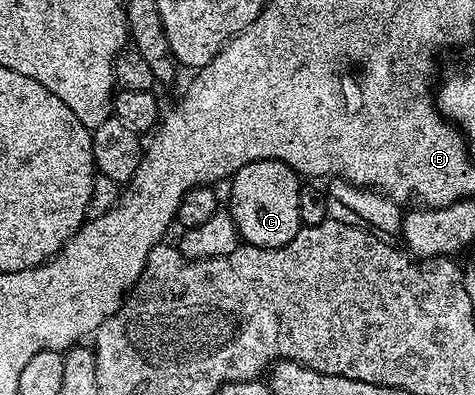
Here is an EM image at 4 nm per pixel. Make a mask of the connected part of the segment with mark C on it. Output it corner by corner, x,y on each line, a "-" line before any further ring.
255,160
233,174
227,185
226,211
232,216
244,244
277,248
286,246
286,242
300,233
302,225
298,214
298,194
301,183
297,172
280,160

